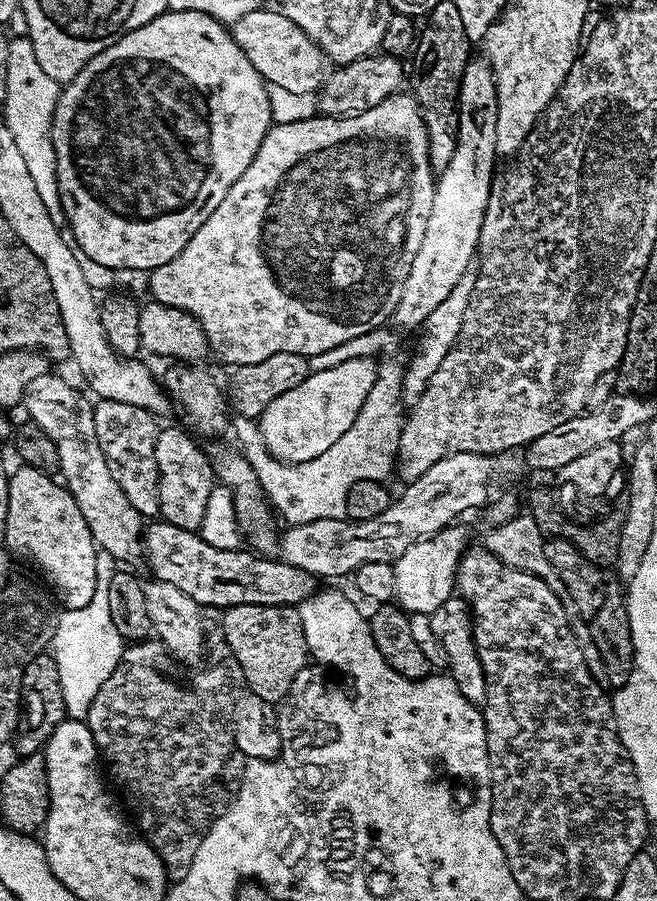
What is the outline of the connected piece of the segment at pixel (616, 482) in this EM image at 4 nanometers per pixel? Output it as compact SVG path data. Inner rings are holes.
M619 443L594 446L594 450L582 454L582 458L574 458L574 462L566 462L566 466L556 469L554 499L569 520L595 522L613 511L615 504L612 503L621 499L626 488L626 456L624 460L620 447Z

